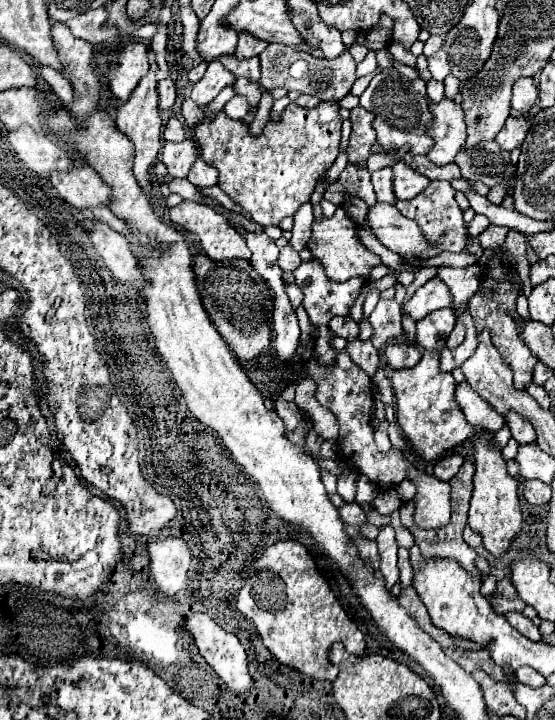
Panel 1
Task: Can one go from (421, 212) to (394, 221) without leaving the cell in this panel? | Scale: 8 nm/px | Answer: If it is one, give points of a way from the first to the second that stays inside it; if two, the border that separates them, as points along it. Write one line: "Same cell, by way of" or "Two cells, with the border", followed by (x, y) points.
Two cells, with the border (396, 205), (396, 208), (406, 218), (411, 218), (418, 223), (421, 231), (425, 234), (425, 239), (437, 244), (437, 249), (431, 249), (427, 252)

